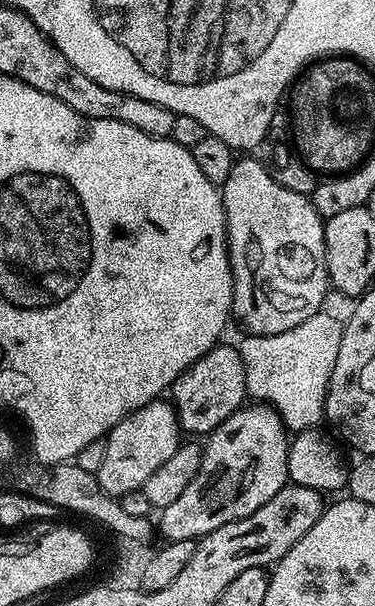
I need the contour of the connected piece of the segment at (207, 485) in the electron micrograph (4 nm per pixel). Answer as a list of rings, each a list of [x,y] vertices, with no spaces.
[[[252,406],[256,407],[238,408],[203,440],[202,461],[194,481],[182,489],[174,505],[166,505],[159,512],[158,531],[167,542],[199,540],[230,521],[254,513],[254,509],[262,509],[274,493],[288,486],[289,432],[271,407]]]

